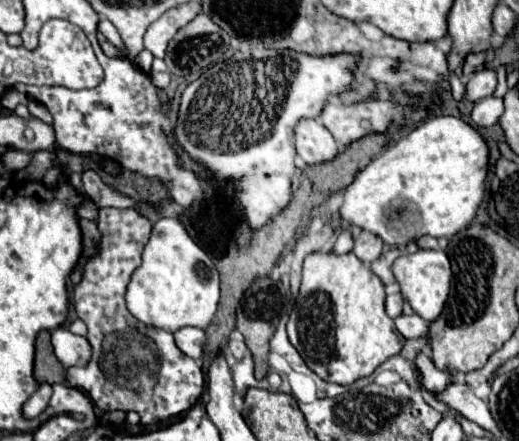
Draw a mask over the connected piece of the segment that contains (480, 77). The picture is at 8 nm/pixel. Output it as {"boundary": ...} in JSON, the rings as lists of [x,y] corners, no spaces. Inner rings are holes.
{"boundary":[[[481,69],[481,71],[475,71],[467,85],[465,85],[465,99],[467,101],[481,101],[483,97],[489,97],[495,89],[495,83],[497,83],[497,77],[495,77],[495,71],[491,69]]]}

